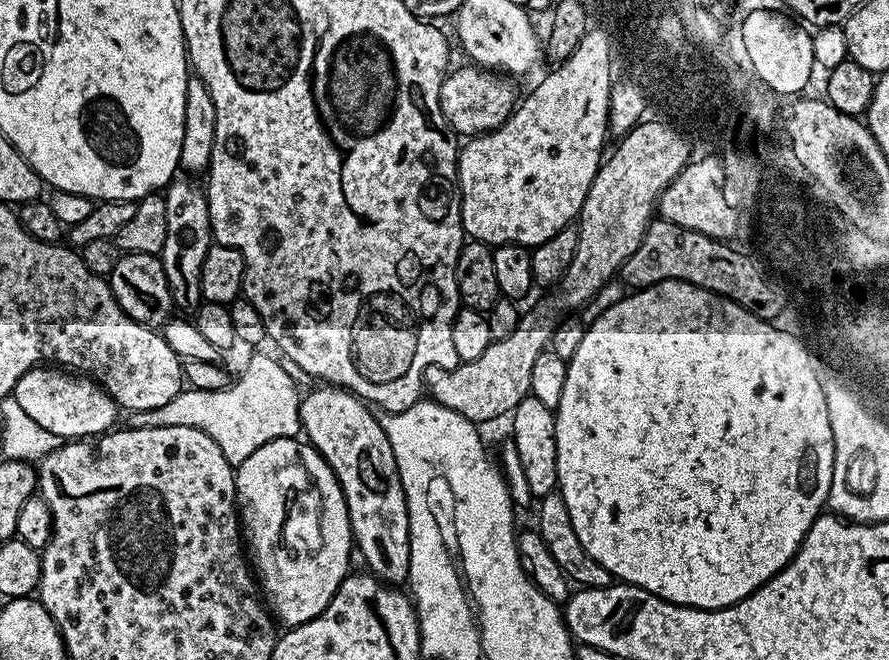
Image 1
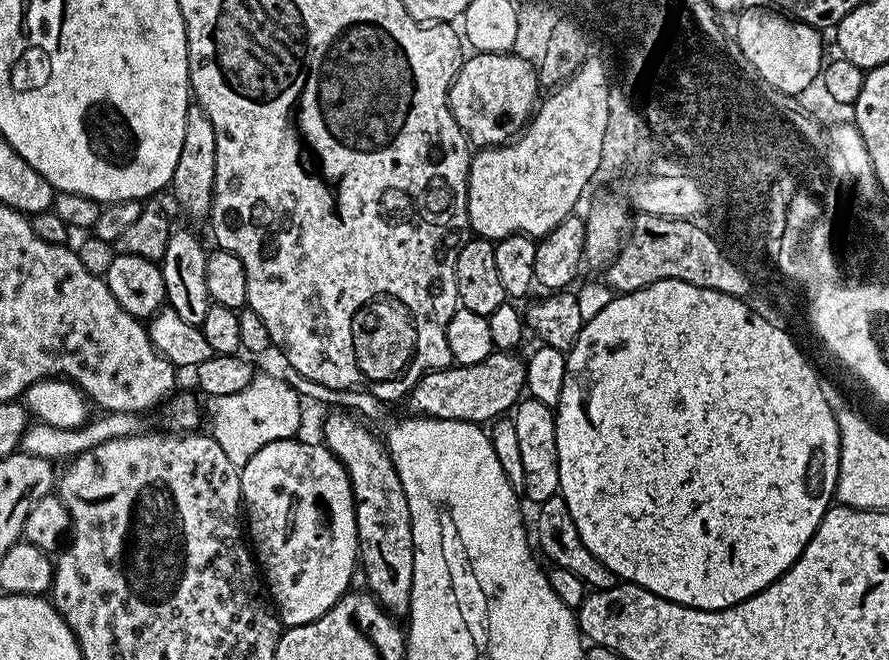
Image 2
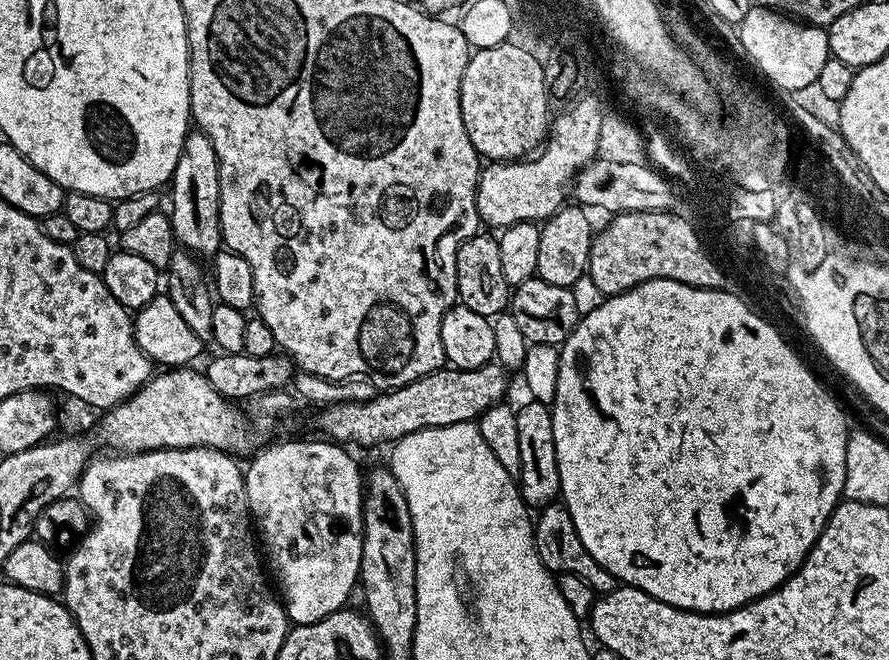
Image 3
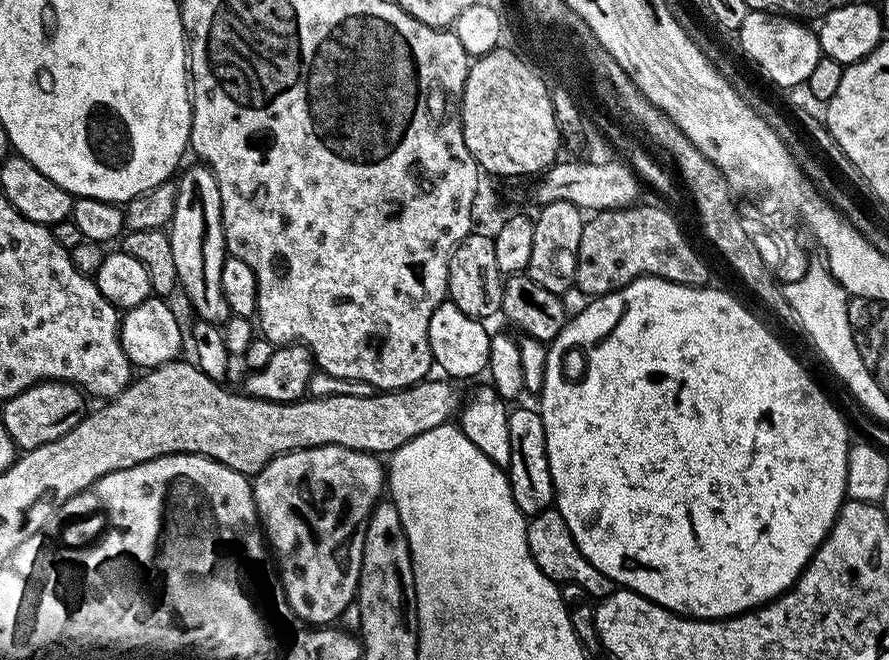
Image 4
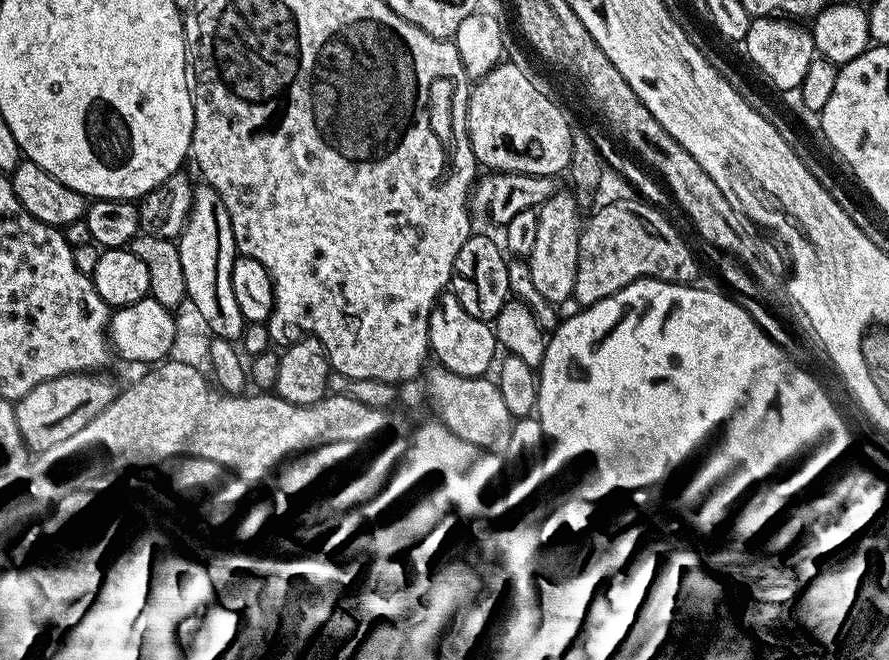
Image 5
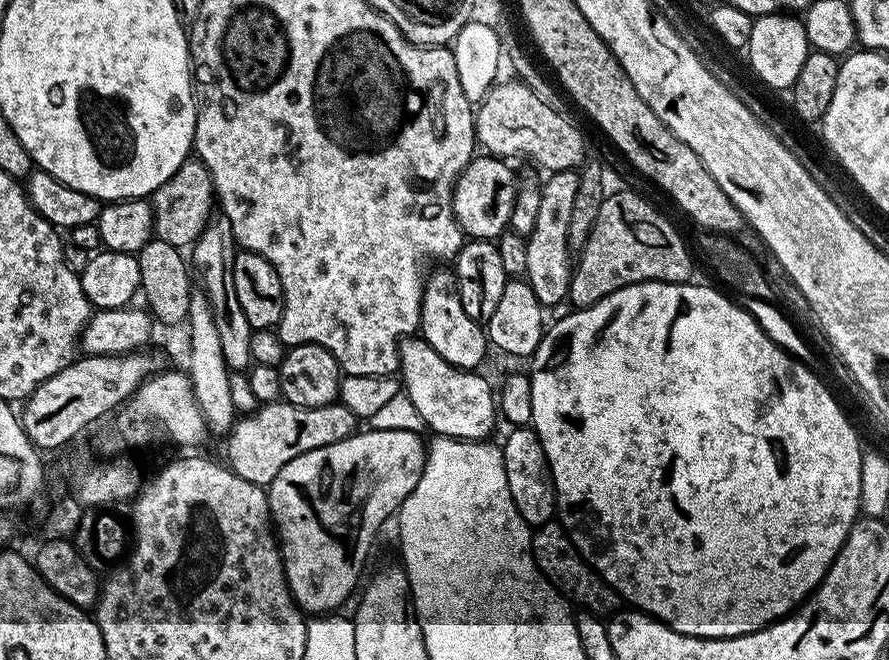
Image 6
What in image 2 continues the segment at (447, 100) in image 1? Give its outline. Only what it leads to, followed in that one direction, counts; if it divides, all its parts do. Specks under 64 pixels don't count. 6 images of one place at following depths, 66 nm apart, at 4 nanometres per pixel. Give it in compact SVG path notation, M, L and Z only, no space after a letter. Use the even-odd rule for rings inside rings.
M511 51L476 52L461 63L460 71L452 80L448 88L448 105L473 147L496 147L515 137L531 119L538 92L537 69L522 57Z

